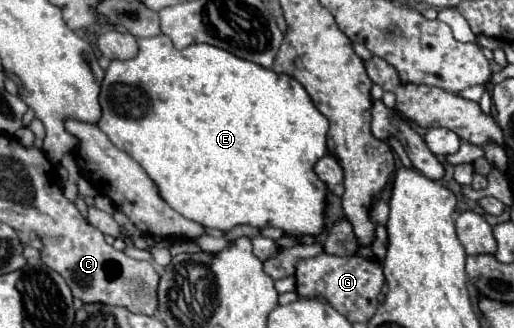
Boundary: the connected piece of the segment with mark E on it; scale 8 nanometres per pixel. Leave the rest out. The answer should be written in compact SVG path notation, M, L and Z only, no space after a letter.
M156 35L148 39L138 39L140 51L134 59L128 61L112 61L106 69L106 77L102 81L100 91L100 105L102 105L102 119L98 121L98 127L108 135L108 139L122 151L126 151L136 163L142 165L142 169L150 175L150 179L158 185L158 191L162 199L180 215L186 219L192 219L200 223L202 227L230 231L236 225L252 225L252 227L280 227L286 237L298 237L298 235L320 235L324 231L324 211L326 211L326 183L318 179L314 173L314 165L318 159L322 159L328 153L326 147L326 133L328 133L328 119L314 107L312 99L308 97L306 89L290 75L278 75L272 69L260 67L252 61L240 59L224 49L206 45L206 43L194 43L182 51L172 47L172 41L166 35Z

